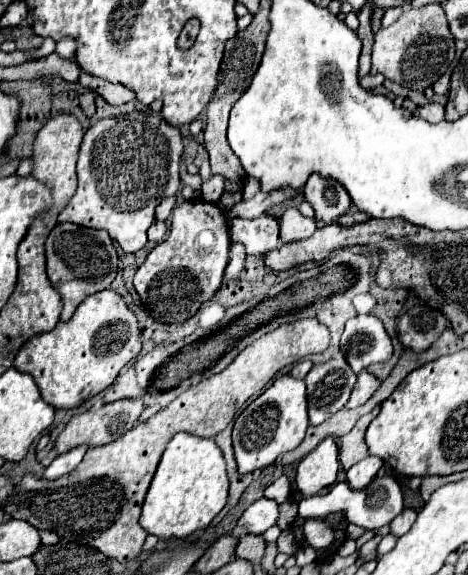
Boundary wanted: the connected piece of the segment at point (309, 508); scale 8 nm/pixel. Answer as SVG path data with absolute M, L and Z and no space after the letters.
M377 476L363 490L353 490L345 482L337 482L329 488L329 492L317 494L311 498L303 498L299 502L299 516L303 516L305 520L325 520L329 514L341 512L347 516L347 520L351 524L357 524L365 530L377 530L377 528L389 524L397 514L401 514L401 510L403 510L403 492L391 476Z

